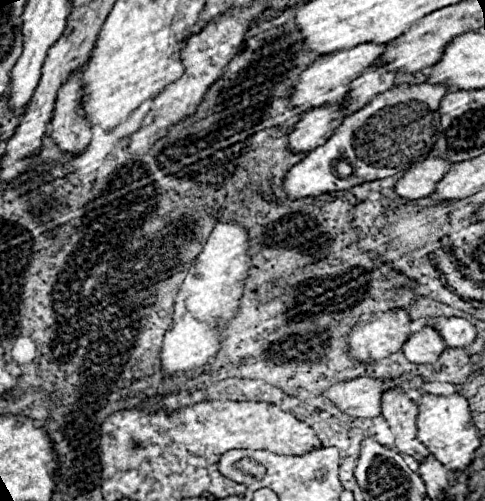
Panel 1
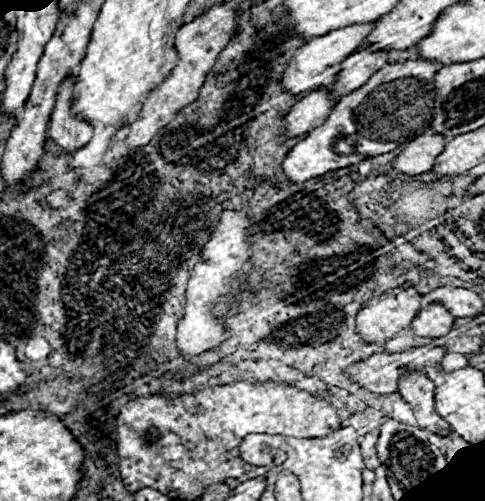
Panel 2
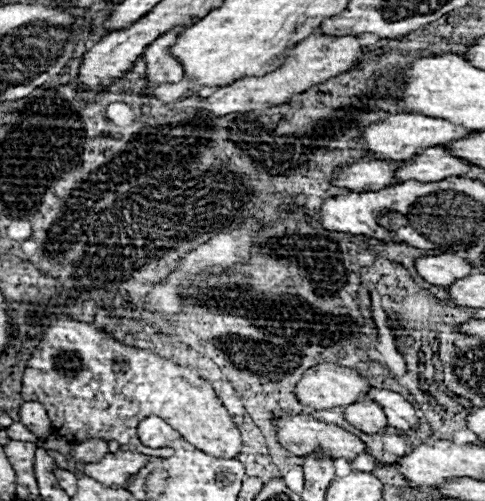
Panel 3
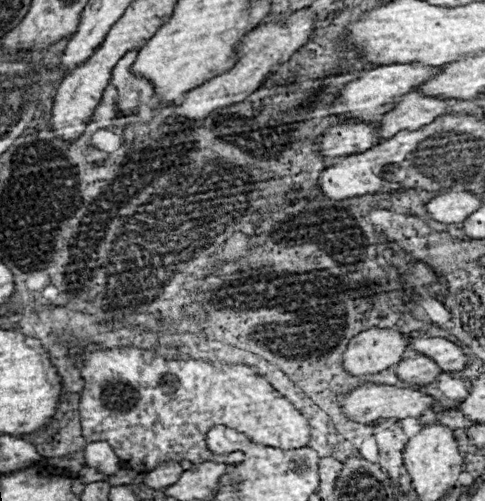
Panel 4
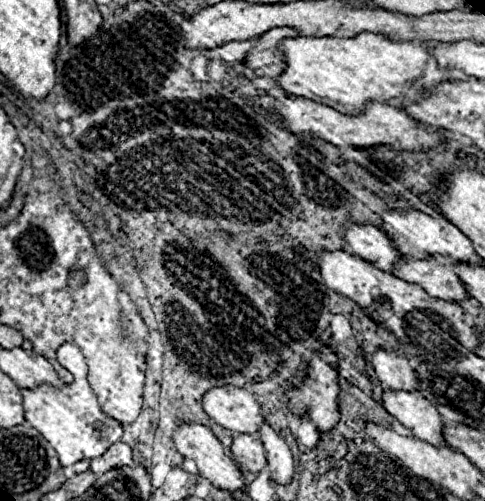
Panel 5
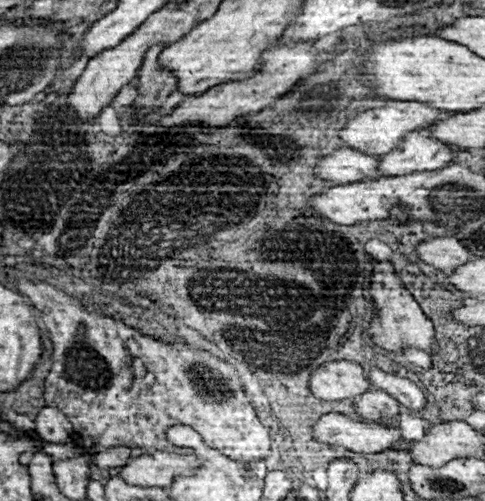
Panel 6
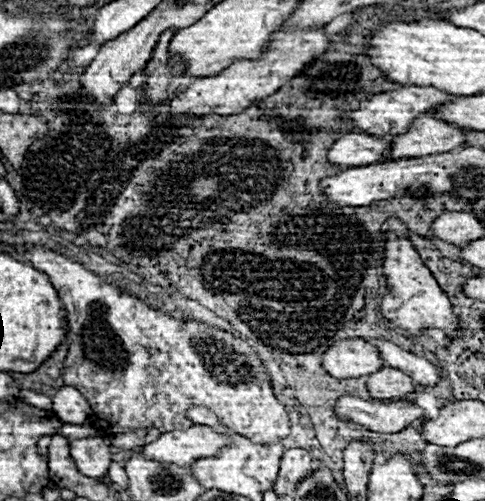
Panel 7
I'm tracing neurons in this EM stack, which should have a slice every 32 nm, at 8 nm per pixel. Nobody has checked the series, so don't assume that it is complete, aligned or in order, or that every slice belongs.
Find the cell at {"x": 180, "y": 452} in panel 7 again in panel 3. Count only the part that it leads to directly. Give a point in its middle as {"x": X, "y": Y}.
{"x": 116, "y": 469}

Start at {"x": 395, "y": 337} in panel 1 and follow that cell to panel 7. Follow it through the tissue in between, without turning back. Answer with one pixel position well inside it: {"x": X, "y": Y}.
{"x": 346, "y": 358}

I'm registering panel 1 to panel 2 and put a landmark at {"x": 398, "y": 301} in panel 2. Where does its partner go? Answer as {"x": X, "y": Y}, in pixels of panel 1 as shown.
{"x": 387, "y": 326}

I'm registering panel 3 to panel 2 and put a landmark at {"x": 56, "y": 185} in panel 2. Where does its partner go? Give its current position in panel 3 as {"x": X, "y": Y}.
{"x": 124, "y": 100}

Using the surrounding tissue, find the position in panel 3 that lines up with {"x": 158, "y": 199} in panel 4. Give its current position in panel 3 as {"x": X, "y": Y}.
{"x": 157, "y": 184}

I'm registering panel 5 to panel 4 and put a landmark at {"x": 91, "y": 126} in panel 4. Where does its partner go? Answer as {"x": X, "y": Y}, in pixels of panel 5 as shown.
{"x": 218, "y": 49}

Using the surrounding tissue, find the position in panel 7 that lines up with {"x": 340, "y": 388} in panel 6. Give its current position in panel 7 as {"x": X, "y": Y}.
{"x": 356, "y": 365}

